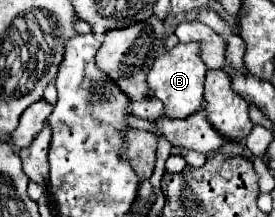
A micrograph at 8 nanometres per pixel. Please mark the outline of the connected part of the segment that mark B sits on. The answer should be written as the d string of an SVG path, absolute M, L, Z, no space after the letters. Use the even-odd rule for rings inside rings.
M193 42L177 44L171 52L163 52L155 60L147 80L149 80L149 88L153 88L155 96L165 104L167 118L185 118L201 110L205 72L207 72L207 66L201 58L201 44L193 44Z

